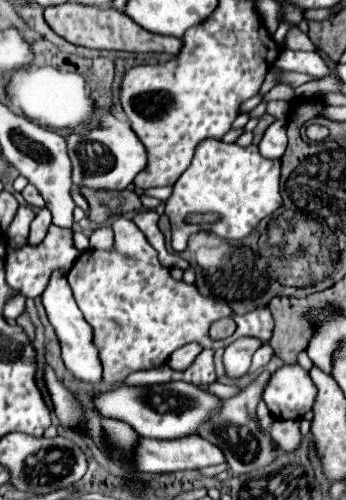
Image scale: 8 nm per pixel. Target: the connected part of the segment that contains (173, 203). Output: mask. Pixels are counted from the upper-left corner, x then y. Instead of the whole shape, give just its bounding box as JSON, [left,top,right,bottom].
[165,138,280,252]

